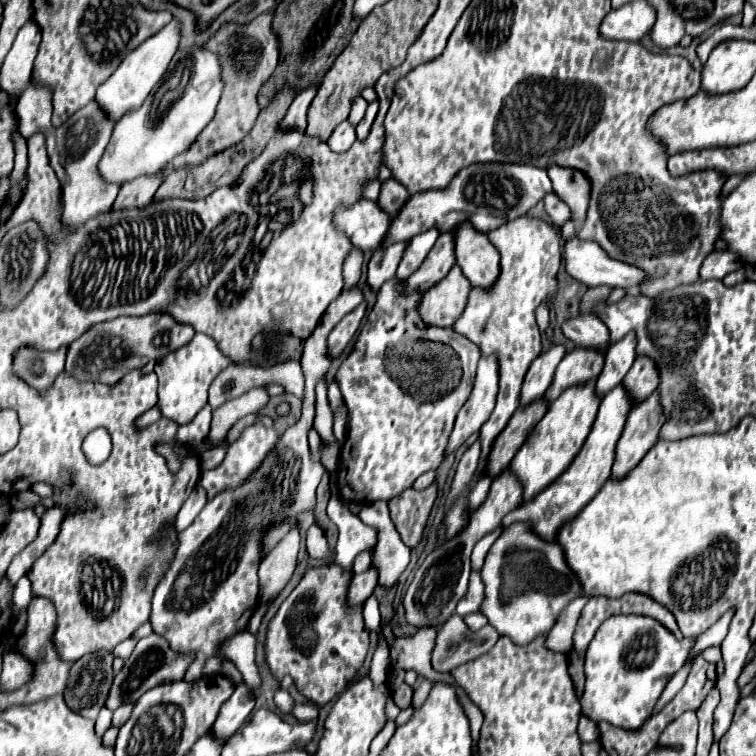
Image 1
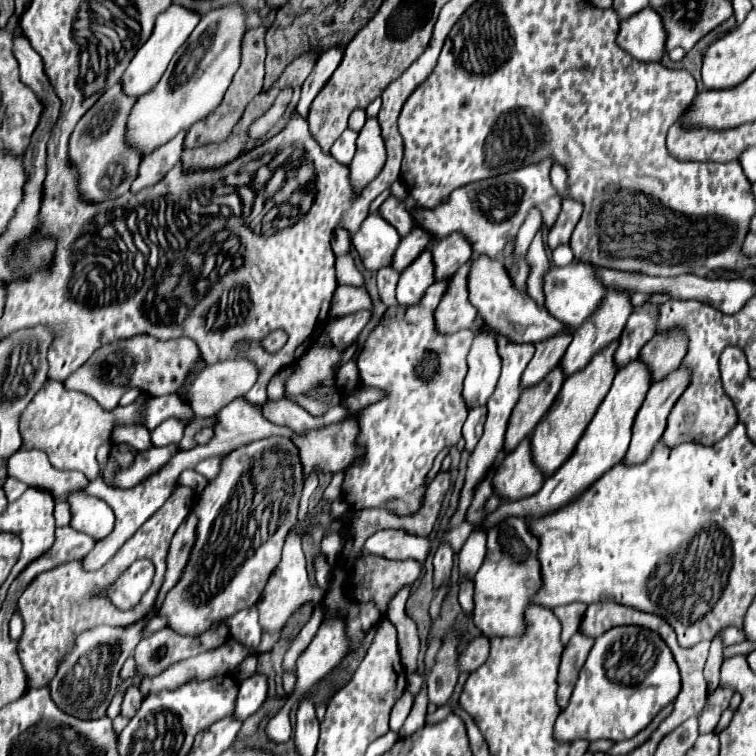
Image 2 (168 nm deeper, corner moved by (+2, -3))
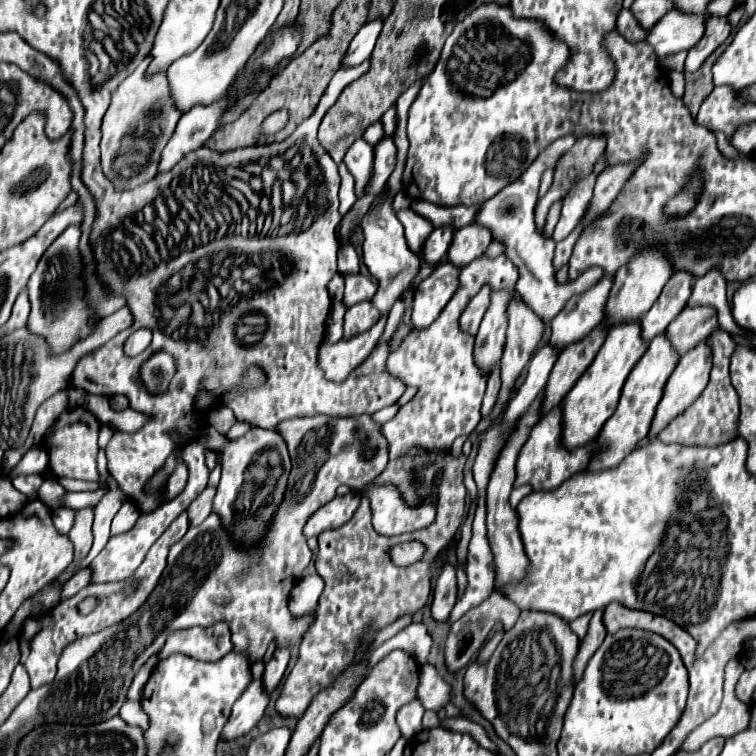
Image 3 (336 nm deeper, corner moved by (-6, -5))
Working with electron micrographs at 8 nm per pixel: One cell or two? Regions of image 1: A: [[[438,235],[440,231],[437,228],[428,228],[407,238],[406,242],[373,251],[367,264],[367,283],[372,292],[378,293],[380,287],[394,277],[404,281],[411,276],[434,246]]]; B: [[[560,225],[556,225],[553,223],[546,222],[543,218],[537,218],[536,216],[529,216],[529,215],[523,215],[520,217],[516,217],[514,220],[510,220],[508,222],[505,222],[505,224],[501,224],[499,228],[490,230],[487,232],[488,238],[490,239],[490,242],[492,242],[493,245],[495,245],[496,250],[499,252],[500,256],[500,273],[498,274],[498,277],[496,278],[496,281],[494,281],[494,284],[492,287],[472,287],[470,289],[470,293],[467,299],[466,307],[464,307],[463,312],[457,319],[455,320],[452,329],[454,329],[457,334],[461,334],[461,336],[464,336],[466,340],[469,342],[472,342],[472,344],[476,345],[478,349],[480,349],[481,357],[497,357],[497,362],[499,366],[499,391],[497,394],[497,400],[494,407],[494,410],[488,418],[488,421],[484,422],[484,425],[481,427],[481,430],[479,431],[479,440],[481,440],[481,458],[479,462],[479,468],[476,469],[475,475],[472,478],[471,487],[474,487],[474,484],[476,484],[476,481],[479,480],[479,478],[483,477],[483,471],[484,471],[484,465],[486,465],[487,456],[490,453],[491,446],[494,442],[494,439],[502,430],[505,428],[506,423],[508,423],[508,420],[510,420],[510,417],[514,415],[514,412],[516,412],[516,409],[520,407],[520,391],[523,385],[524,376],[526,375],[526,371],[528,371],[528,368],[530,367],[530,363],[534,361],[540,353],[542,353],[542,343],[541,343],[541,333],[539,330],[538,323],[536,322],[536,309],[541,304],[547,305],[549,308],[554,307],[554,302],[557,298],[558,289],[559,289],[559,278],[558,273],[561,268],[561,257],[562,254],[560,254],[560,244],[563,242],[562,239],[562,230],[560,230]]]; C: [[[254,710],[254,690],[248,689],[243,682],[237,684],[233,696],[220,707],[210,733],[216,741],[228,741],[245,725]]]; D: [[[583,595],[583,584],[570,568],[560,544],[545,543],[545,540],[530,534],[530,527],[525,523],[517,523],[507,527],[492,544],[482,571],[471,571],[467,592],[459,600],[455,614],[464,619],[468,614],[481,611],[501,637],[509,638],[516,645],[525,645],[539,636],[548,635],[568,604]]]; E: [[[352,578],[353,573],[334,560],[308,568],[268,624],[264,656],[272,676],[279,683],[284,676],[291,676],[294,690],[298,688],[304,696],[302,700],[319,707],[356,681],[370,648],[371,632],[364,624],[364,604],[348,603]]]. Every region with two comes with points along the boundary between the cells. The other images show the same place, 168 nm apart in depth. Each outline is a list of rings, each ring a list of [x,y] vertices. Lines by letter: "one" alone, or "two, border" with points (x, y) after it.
A: two, border (406, 242), (394, 274), (395, 276)
B: one
C: one
D: two, border (481, 572), (481, 582), (484, 585), (481, 610)
E: one

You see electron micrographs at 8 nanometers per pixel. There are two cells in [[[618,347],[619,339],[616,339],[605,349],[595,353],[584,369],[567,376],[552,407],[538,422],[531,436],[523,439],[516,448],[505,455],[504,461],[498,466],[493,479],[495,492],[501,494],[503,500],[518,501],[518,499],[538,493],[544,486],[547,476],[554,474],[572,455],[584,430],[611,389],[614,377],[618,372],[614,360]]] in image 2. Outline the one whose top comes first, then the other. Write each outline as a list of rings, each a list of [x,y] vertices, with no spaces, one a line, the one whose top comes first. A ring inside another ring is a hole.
[[[616,339],[616,341],[609,343],[605,349],[595,353],[584,369],[567,376],[552,407],[534,428],[531,434],[532,458],[543,475],[554,474],[572,455],[576,444],[584,434],[584,430],[592,421],[593,415],[596,414],[608,391],[610,391],[614,377],[618,372],[614,360],[615,351],[618,350],[618,347],[619,339]]]
[[[531,436],[505,455],[498,466],[493,484],[496,493],[507,502],[530,497],[540,491],[547,476],[534,464],[531,452]]]

